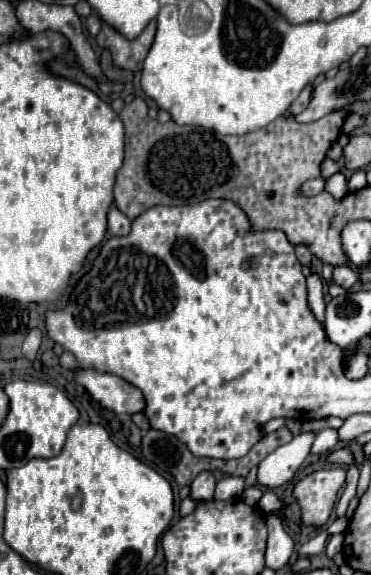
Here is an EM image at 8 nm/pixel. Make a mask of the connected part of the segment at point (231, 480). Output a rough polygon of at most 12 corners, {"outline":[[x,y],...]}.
{"outline":[[225,477],[216,484],[215,499],[243,493],[243,477]]}

